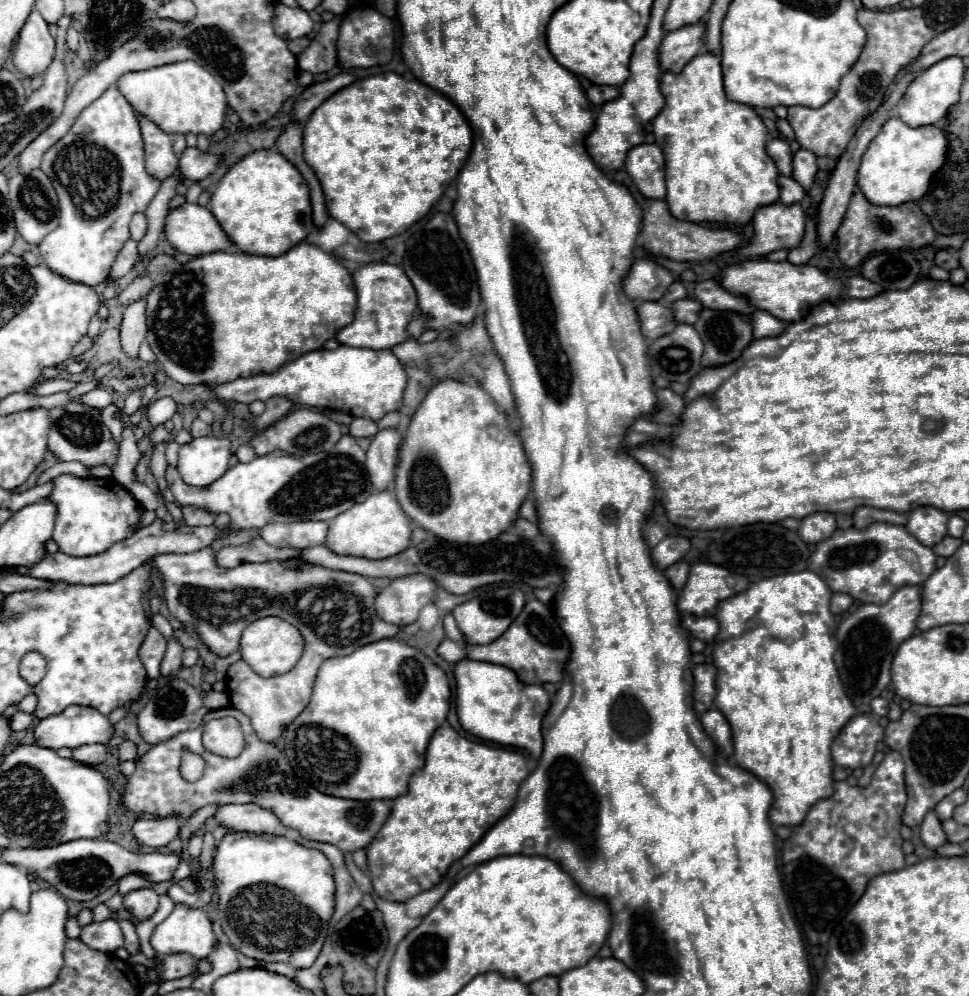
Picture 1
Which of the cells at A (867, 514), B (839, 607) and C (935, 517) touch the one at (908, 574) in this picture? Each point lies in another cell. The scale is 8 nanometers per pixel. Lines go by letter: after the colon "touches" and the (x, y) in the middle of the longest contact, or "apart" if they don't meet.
A: touches (879, 522)
B: touches (844, 593)
C: touches (915, 537)

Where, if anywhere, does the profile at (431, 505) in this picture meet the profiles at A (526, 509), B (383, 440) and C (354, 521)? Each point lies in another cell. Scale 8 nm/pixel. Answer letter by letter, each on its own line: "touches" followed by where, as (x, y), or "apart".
A: touches (520, 505)
B: touches (396, 459)
C: touches (401, 507)

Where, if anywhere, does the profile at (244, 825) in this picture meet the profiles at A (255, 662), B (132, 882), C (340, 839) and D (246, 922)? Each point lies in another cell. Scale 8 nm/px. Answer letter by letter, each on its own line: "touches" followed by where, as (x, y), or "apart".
A: apart
B: apart
C: touches (262, 807)
D: touches (255, 833)

